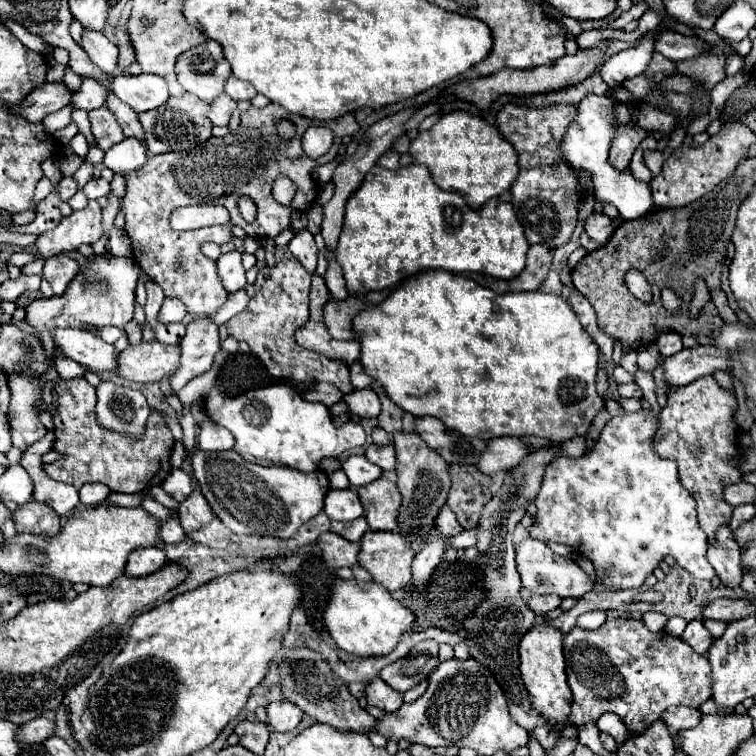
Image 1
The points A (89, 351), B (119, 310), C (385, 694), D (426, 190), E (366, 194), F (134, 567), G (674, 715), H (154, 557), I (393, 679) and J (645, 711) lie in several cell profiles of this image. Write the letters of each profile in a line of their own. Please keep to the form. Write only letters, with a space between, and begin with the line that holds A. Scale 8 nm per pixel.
A
B
C
D E
F H
G
I
J

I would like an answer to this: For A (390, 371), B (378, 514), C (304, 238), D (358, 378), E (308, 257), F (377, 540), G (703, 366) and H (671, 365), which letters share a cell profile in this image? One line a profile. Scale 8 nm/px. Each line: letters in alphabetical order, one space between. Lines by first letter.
A
B
C E
D
F
G H

